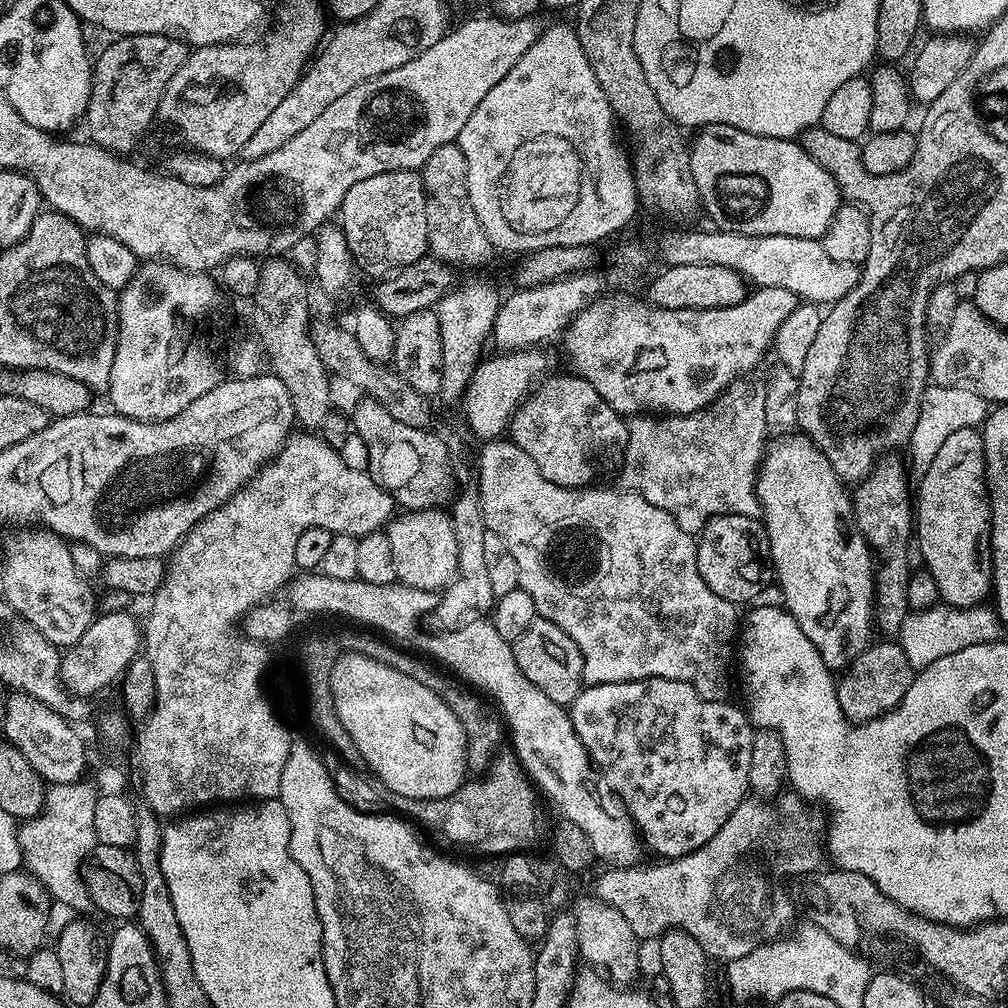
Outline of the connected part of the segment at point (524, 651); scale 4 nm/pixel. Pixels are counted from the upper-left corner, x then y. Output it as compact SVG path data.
M538 618L514 641L514 651L522 674L526 674L546 698L561 706L571 705L584 684L584 659L578 646L574 646L561 628L554 626L554 622Z

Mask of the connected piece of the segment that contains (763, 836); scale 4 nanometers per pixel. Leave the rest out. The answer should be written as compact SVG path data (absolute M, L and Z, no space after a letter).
M787 790L788 792L784 792L781 794L780 797L777 798L777 800L772 799L764 799L764 798L745 798L741 804L737 806L737 808L734 810L734 814L730 814L730 818L726 818L726 822L722 826L722 830L718 830L718 834L714 834L714 838L710 838L710 842L706 842L703 844L701 848L698 850L694 850L690 854L686 854L685 856L673 856L671 858L665 859L663 862L656 862L660 864L648 864L645 866L645 868L640 868L641 866L633 866L633 867L609 867L606 871L601 874L600 877L596 880L596 889L594 889L595 895L599 897L599 899L604 900L607 902L610 906L614 906L617 908L619 912L624 915L626 918L626 922L630 922L630 926L634 930L634 934L636 936L639 936L641 938L647 938L647 936L653 936L653 938L659 938L664 935L664 933L670 931L671 928L681 928L682 931L684 931L686 934L690 934L690 938L694 938L698 942L698 946L702 946L702 950L713 960L722 960L721 962L729 962L734 959L740 959L743 956L748 956L751 951L753 951L756 947L758 947L760 944L767 944L768 941L774 941L779 940L781 937L785 935L784 932L787 930L788 927L792 924L792 919L796 916L796 908L797 905L794 903L792 905L792 900L790 897L788 897L788 892L786 889L784 889L784 879L787 878L787 876L796 876L795 878L803 878L808 875L810 872L818 872L821 871L822 865L820 864L823 862L823 860L826 860L826 844L825 841L822 839L822 824L819 824L818 821L816 821L816 816L814 813L812 813L813 805L811 803L808 803L805 801L804 797L796 795L795 791Z

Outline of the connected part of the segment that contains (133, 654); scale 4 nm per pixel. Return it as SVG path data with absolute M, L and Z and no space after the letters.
M131 611L108 612L105 616L104 613L97 615L96 619L92 621L92 625L86 630L86 634L82 634L82 638L78 638L78 642L63 649L60 658L60 680L68 691L74 692L78 696L90 698L94 692L102 691L111 680L116 680L119 676L121 679L122 673L128 665L137 659L141 648L142 624Z

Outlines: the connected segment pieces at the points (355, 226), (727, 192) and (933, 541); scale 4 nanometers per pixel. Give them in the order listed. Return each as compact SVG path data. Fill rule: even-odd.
M412 170L383 172L374 174L374 178L362 178L362 182L354 182L354 186L346 190L344 200L340 203L338 225L349 243L355 267L360 272L369 272L375 278L383 278L415 260L425 259L428 252L428 196L424 193L424 184Z
M709 124L695 133L696 141L688 149L690 170L697 187L699 207L721 232L744 235L789 235L790 238L820 240L828 233L842 197L834 178L795 139L770 138L750 134L725 124Z
M976 428L957 430L954 434L946 438L946 442L938 449L938 454L930 462L929 469L924 476L919 477L920 489L914 492L914 544L921 548L923 567L938 582L940 600L951 608L970 608L976 605L983 605L989 599L993 591L992 586L992 502L988 495L988 481L986 479L986 469L984 467L984 437Z

